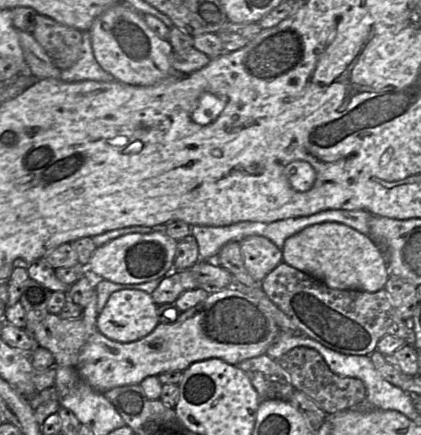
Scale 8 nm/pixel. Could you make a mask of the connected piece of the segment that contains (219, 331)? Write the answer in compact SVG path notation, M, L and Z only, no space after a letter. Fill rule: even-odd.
M234 287L211 292L205 300L182 312L174 323L159 323L147 336L130 343L112 341L101 334L96 326L97 316L97 294L94 289L94 294L83 308L81 315L88 332L88 339L79 354L76 371L82 381L100 393L119 386L140 384L149 376L173 371L183 372L194 362L210 358L238 365L244 360L265 354L281 332L272 316L257 300Z

